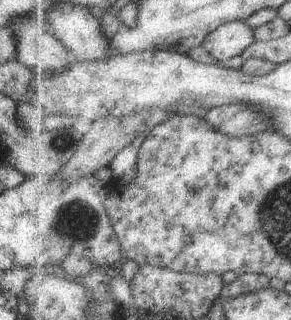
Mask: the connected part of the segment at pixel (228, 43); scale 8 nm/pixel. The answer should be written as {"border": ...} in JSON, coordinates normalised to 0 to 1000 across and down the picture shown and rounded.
{"border":[[[842,63],[770,75],[722,106],[701,150],[749,194],[787,188],[801,175],[838,175],[852,150],[887,128],[880,94]]]}

